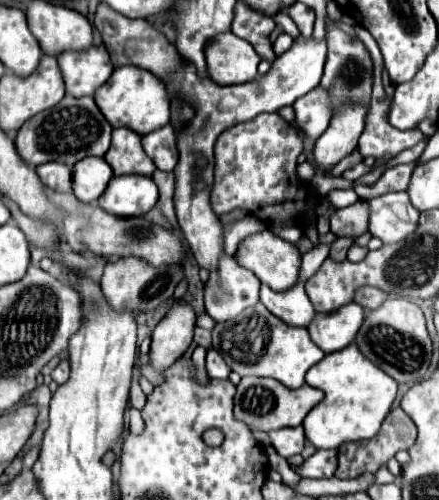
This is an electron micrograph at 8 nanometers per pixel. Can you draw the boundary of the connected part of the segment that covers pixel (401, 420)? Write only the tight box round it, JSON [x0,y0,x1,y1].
[335,407,417,479]

